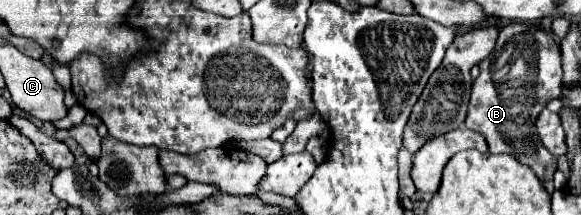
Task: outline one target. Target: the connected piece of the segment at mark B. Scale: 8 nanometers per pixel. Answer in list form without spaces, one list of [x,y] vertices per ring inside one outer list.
[[[511,22],[507,26],[503,26],[503,30],[499,30],[499,38],[495,42],[493,52],[479,62],[481,74],[479,78],[473,82],[473,92],[471,92],[471,102],[469,102],[469,112],[465,118],[465,126],[483,134],[487,144],[489,144],[489,152],[491,154],[511,154],[513,158],[517,158],[521,164],[527,164],[533,168],[533,172],[537,174],[537,178],[541,180],[543,188],[553,194],[553,174],[557,170],[557,158],[541,144],[537,130],[535,130],[535,118],[541,114],[541,110],[553,100],[561,96],[561,50],[559,44],[555,42],[555,38],[551,34],[547,34],[545,30],[541,30],[535,24],[527,24],[527,22]]]

